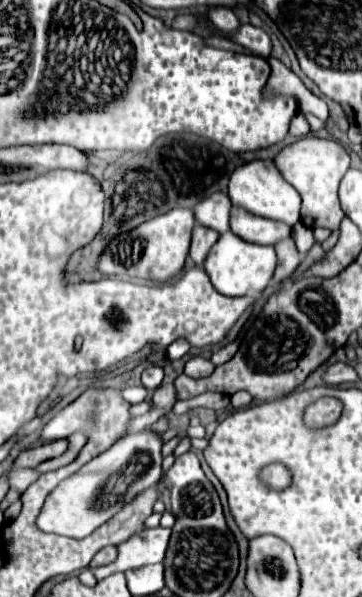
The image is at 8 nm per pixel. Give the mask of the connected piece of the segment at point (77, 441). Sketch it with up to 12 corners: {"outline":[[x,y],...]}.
{"outline":[[85,432],[69,436],[69,450],[63,456],[35,466],[35,472],[49,470],[69,464],[87,444]]}

